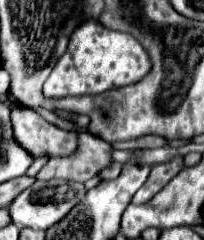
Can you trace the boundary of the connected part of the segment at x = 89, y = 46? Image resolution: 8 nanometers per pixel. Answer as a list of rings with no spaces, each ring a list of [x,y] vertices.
[[[92,20],[80,24],[80,28],[76,28],[76,32],[70,36],[66,54],[56,62],[52,74],[44,82],[44,96],[62,98],[102,94],[106,90],[138,82],[148,70],[150,60],[134,36],[106,30]]]

